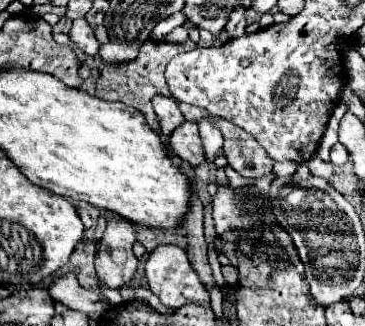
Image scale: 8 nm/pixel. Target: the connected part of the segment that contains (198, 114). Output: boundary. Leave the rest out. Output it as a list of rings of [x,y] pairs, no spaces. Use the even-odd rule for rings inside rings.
[[[180,103],[180,111],[182,111],[182,115],[186,117],[186,121],[194,121],[194,123],[198,123],[198,121],[202,121],[206,115],[210,115],[206,109],[196,107],[196,105],[186,105],[186,103]]]

